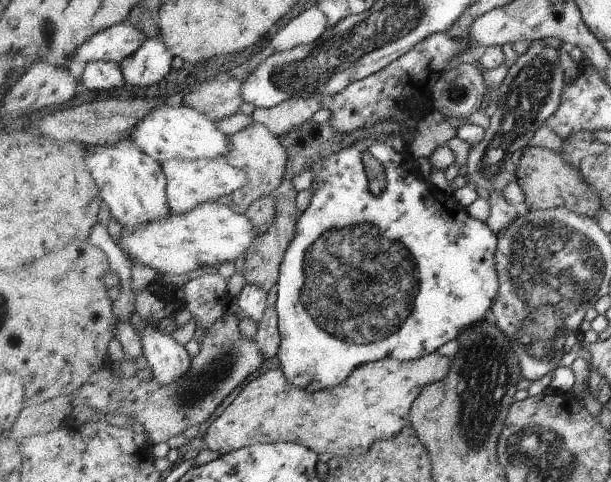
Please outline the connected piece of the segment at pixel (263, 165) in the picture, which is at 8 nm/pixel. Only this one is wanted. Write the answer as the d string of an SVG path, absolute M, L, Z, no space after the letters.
M252 122L247 128L240 130L236 135L229 137L230 144L233 147L223 156L229 164L247 173L248 183L230 194L232 198L231 209L246 214L247 209L257 200L265 195L274 195L278 186L285 178L287 164L287 152L285 147L279 143L279 137L272 133L266 125Z

